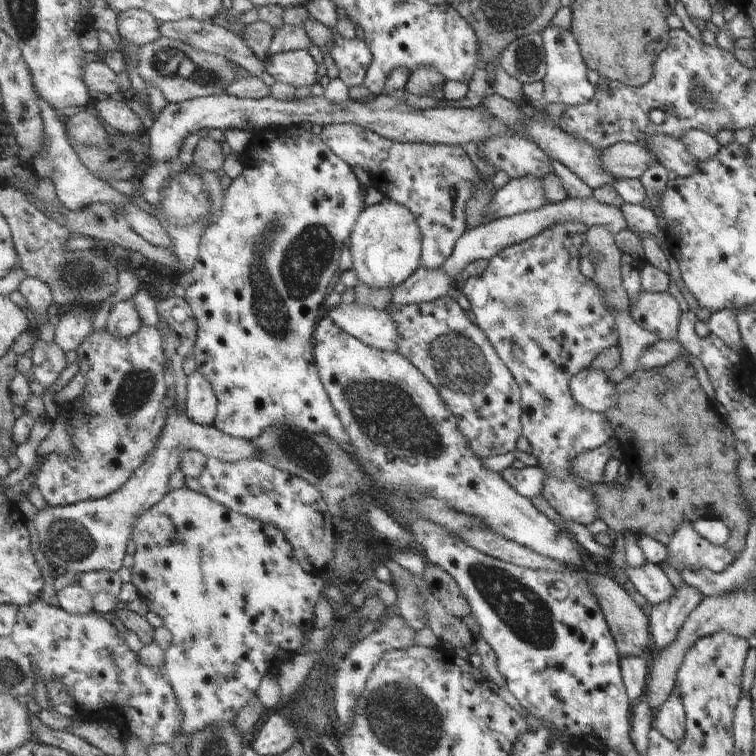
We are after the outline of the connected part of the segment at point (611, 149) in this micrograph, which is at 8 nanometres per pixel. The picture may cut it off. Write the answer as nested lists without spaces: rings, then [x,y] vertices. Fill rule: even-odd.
[[[614,143],[602,150],[602,168],[615,179],[638,179],[654,163],[654,156],[639,144]]]

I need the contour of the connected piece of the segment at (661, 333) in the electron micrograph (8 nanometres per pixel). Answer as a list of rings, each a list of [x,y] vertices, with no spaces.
[[[641,290],[635,303],[629,303],[630,316],[647,333],[655,333],[659,341],[673,341],[682,312],[677,300],[668,294],[647,293]]]

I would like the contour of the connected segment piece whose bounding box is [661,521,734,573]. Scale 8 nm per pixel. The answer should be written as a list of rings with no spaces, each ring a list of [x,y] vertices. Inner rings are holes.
[[[681,522],[680,528],[673,534],[666,548],[666,558],[661,562],[665,567],[678,569],[706,569],[713,573],[720,573],[726,570],[734,562],[734,554],[729,552],[725,546],[718,546],[709,543],[702,538],[695,530],[689,527],[689,522]]]

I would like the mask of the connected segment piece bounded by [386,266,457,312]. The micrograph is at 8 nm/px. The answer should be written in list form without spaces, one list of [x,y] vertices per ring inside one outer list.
[[[421,266],[403,285],[397,286],[393,290],[392,301],[386,310],[399,309],[411,304],[429,303],[451,294],[457,290],[453,288],[450,277],[444,269],[426,270]]]

